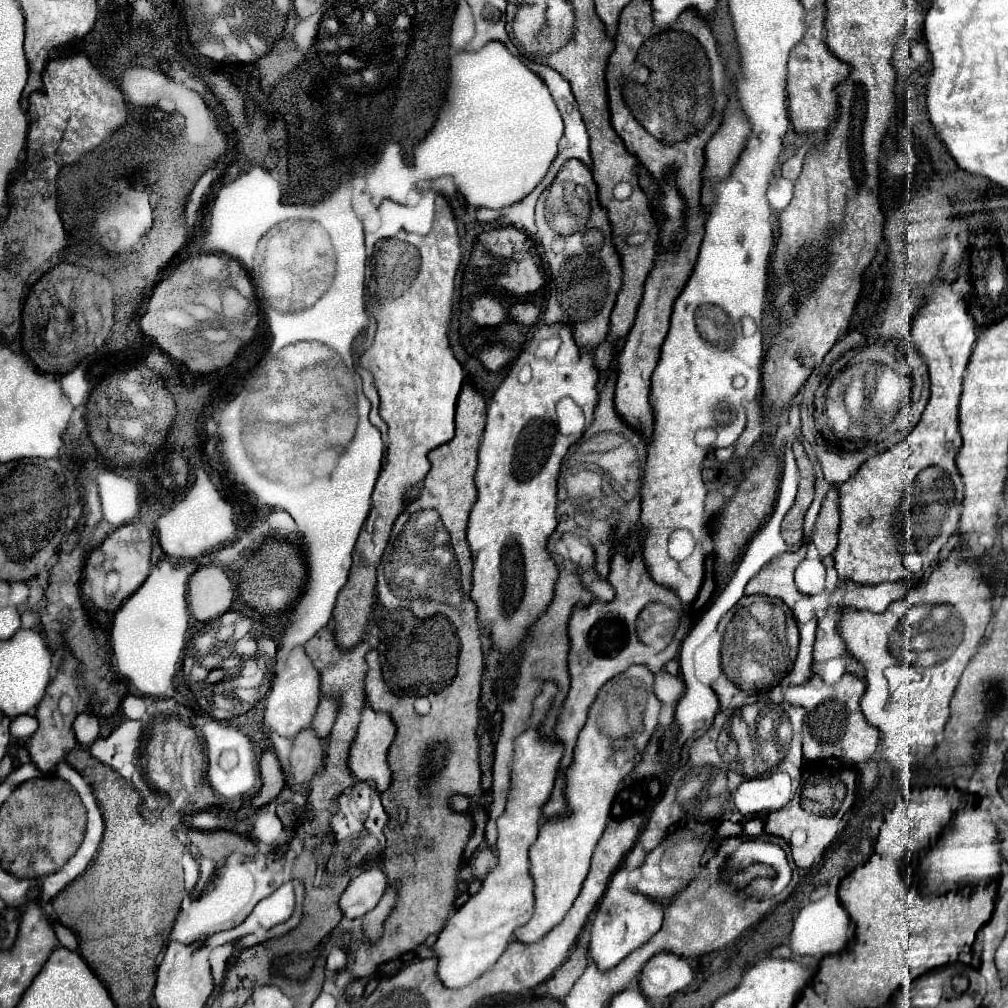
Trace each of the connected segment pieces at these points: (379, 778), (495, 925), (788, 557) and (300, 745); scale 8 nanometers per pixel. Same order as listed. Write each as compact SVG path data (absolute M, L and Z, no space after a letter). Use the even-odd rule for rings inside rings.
M369 705L363 707L359 731L357 731L357 737L355 737L355 741L351 745L351 753L349 753L349 767L359 781L373 781L381 793L387 791L391 785L391 769L387 765L387 749L393 743L395 733L397 733L397 727L393 725L391 715L387 715L383 711L373 711Z
M546 681L541 689L543 691L533 703L531 725L515 739L511 789L505 813L497 821L497 865L487 873L481 889L453 913L435 943L439 979L451 989L469 985L491 969L507 949L509 939L513 939L513 931L525 925L533 913L533 881L529 877L527 851L537 839L537 831L543 821L543 805L547 803L547 797L551 797L551 789L555 787L555 777L559 773L559 761L563 757L563 745L559 745L559 741L553 741L553 737L542 738L538 733L547 711L553 707L559 687L553 681Z
M803 543L795 553L781 553L771 563L767 563L763 567L763 571L759 573L759 577L755 577L755 581L751 581L747 585L745 595L761 593L761 595L777 597L789 609L793 609L795 603L799 599L803 599L803 593L797 589L797 585L793 581L793 573L797 569L797 565L805 559L807 547L809 547L809 543Z
M313 727L303 729L293 739L293 751L291 751L291 771L295 781L301 785L309 785L311 779L323 767L323 759L325 759L323 741L319 739Z

